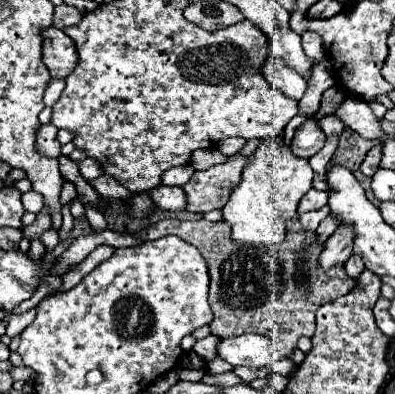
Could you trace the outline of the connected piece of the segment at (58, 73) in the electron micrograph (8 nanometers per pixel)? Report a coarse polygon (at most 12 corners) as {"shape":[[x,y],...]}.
{"shape":[[44,29],[42,61],[52,77],[68,77],[78,65],[72,39]]}

